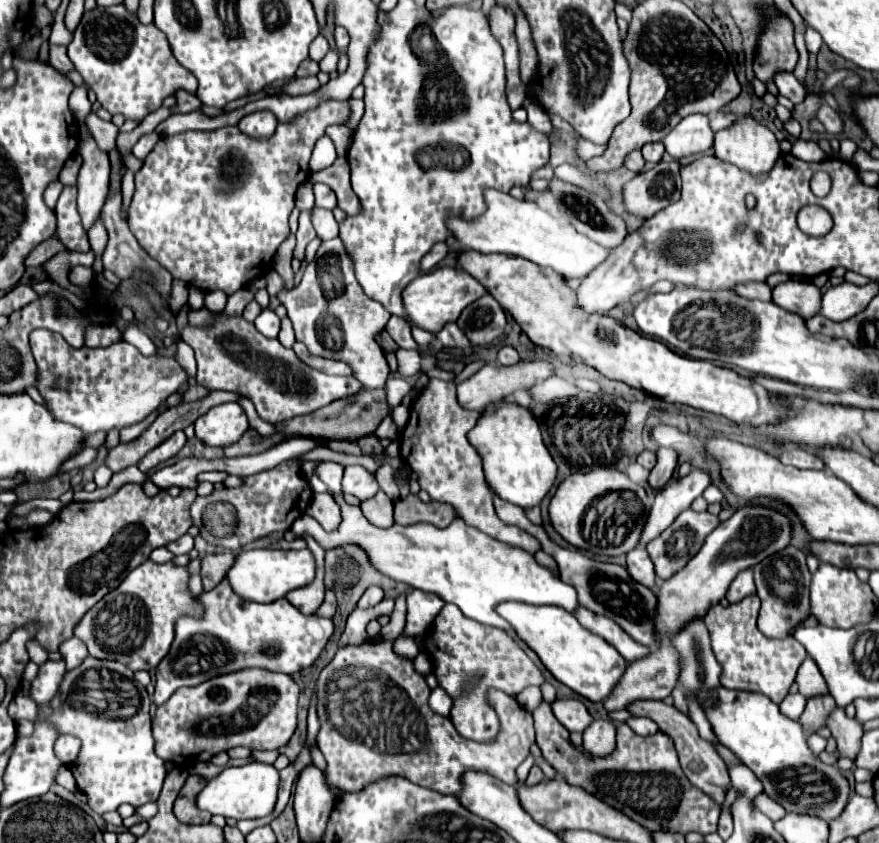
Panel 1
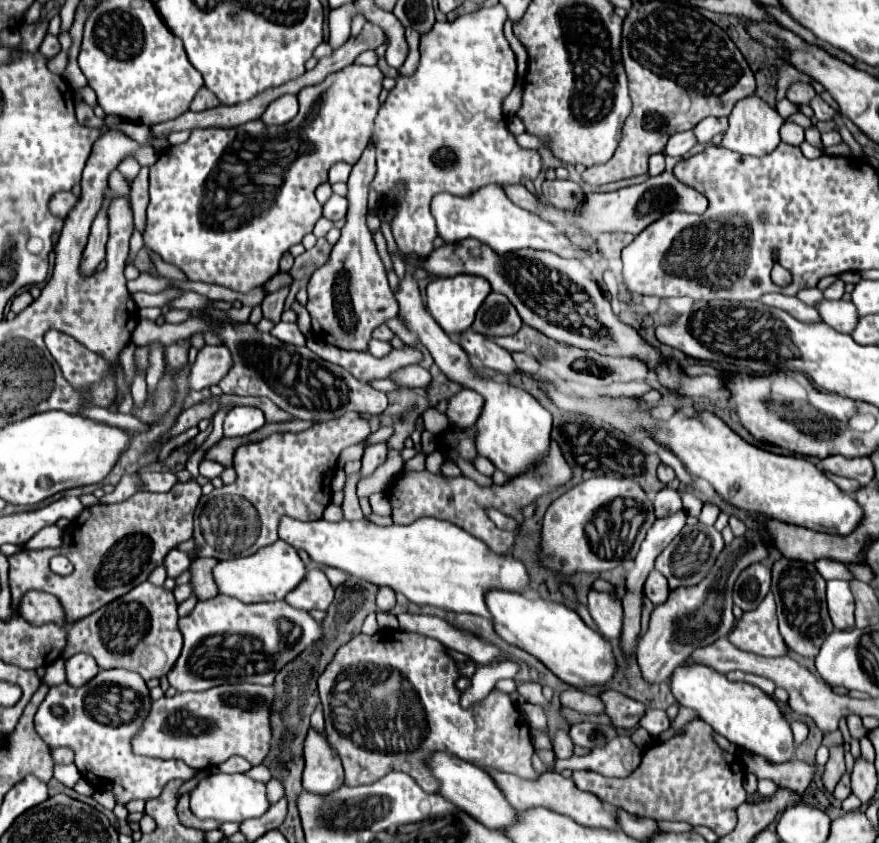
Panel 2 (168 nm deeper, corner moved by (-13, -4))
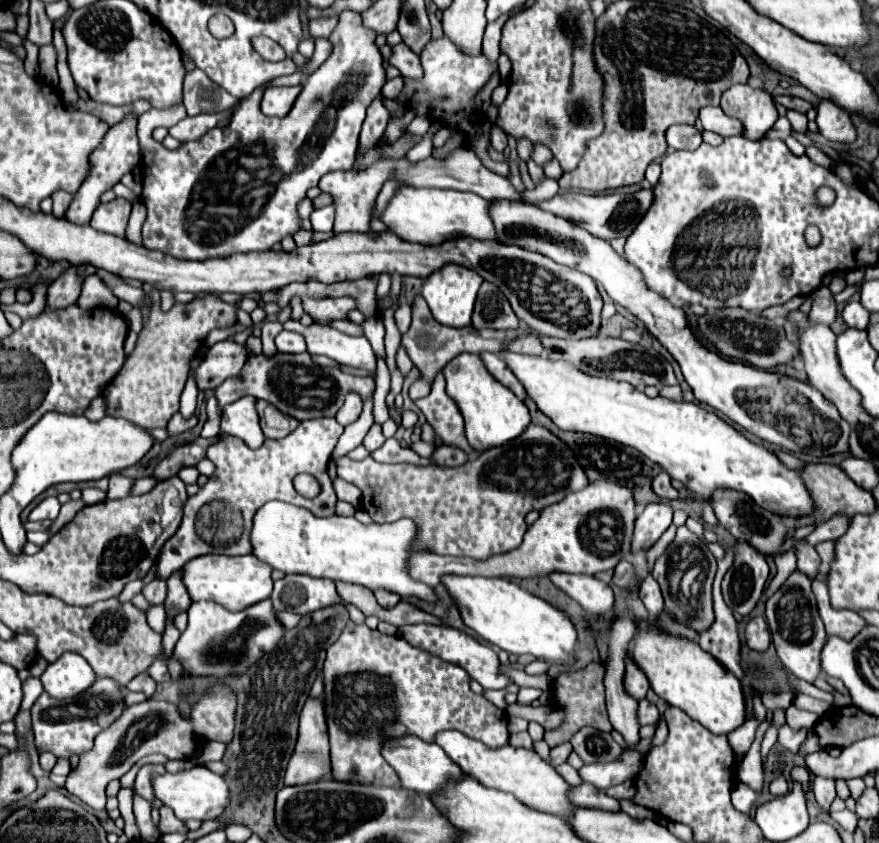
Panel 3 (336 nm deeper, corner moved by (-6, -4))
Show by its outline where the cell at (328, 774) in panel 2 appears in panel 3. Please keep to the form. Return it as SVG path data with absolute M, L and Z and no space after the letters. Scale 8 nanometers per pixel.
M308 698L300 712L300 736L298 736L296 752L288 762L284 782L288 786L306 784L312 780L320 780L326 774L330 774L330 746L328 746L328 732L326 732L326 714L322 708L322 698Z

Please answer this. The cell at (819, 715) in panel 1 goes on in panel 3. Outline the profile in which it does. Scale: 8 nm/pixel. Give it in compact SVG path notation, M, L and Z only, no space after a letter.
M816 776L816 778L812 780L812 790L814 790L816 802L818 802L818 806L822 808L822 812L830 812L830 804L832 804L832 800L836 798L834 780Z

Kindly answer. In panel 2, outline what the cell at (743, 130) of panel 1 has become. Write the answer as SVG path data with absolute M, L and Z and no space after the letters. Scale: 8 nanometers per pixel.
M753 94L749 98L739 100L737 106L733 108L733 112L729 114L729 128L725 132L721 146L729 148L733 152L739 152L739 154L747 154L747 156L765 156L781 144L779 130L783 124L785 124L785 120L777 114L777 110L773 110L771 106L767 106L761 98L757 98Z

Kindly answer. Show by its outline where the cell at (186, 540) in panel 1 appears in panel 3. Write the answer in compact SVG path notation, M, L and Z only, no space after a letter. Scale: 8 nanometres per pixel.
M152 578L144 588L142 588L142 594L144 598L152 604L152 606L158 606L164 602L166 598L166 582L164 580L158 580L158 578Z

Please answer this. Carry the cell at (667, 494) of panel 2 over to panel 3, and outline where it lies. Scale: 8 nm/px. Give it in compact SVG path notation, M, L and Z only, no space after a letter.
M668 504L646 506L646 510L636 518L630 554L646 552L648 548L652 548L670 524L672 524L672 508Z

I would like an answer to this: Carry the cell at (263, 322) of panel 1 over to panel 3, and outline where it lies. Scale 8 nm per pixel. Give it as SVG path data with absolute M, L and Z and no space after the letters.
M282 330L276 336L276 346L278 346L278 352L286 352L286 354L298 354L298 352L306 350L304 338L300 334L288 332L288 330Z

